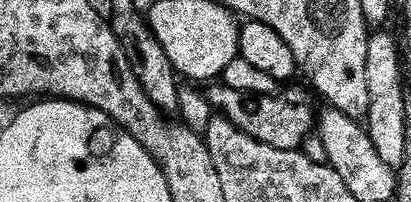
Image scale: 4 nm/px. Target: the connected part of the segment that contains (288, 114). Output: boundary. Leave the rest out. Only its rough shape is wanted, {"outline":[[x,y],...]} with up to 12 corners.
{"outline":[[207,86],[213,110],[258,143],[299,150],[318,121],[304,93]]}

